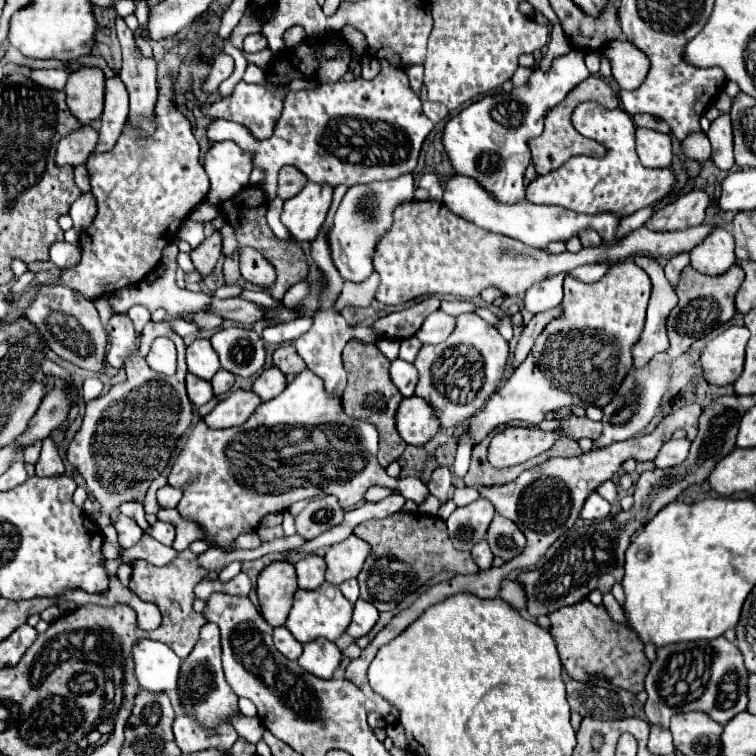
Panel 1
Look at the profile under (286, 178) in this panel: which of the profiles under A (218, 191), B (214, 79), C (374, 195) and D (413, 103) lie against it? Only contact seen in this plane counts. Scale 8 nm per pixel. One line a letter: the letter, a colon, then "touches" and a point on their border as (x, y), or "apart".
A: apart
B: apart
C: apart
D: touches (292, 166)

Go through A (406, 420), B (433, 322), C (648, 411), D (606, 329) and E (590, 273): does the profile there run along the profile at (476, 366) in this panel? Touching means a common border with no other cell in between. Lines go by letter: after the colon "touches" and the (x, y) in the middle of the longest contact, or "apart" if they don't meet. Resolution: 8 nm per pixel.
A: touches (431, 407)
B: touches (445, 340)
C: apart
D: touches (481, 408)
E: apart

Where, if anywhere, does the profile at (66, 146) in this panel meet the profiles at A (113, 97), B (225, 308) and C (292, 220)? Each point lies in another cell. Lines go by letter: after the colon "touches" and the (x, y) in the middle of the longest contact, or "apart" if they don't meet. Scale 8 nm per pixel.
A: touches (97, 141)
B: apart
C: apart

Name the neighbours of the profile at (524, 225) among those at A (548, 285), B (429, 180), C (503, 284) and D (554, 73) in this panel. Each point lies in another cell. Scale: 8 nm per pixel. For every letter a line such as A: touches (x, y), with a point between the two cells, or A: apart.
A: apart
B: touches (442, 191)
C: touches (488, 229)
D: touches (488, 191)

